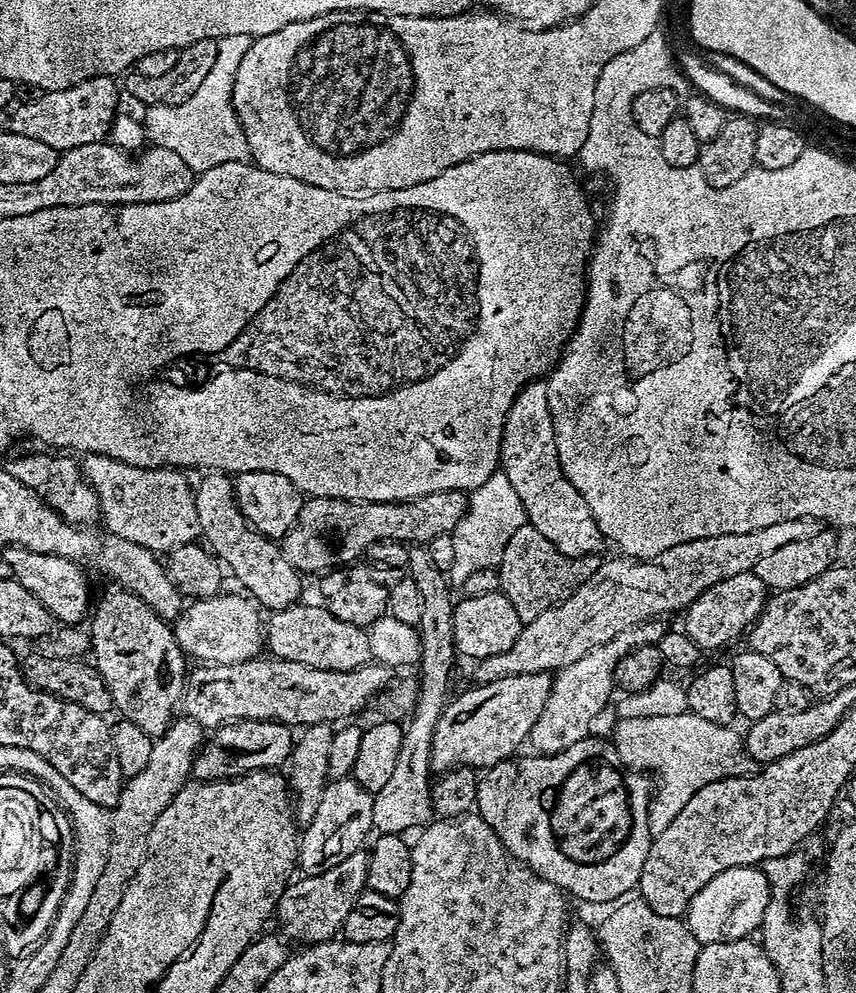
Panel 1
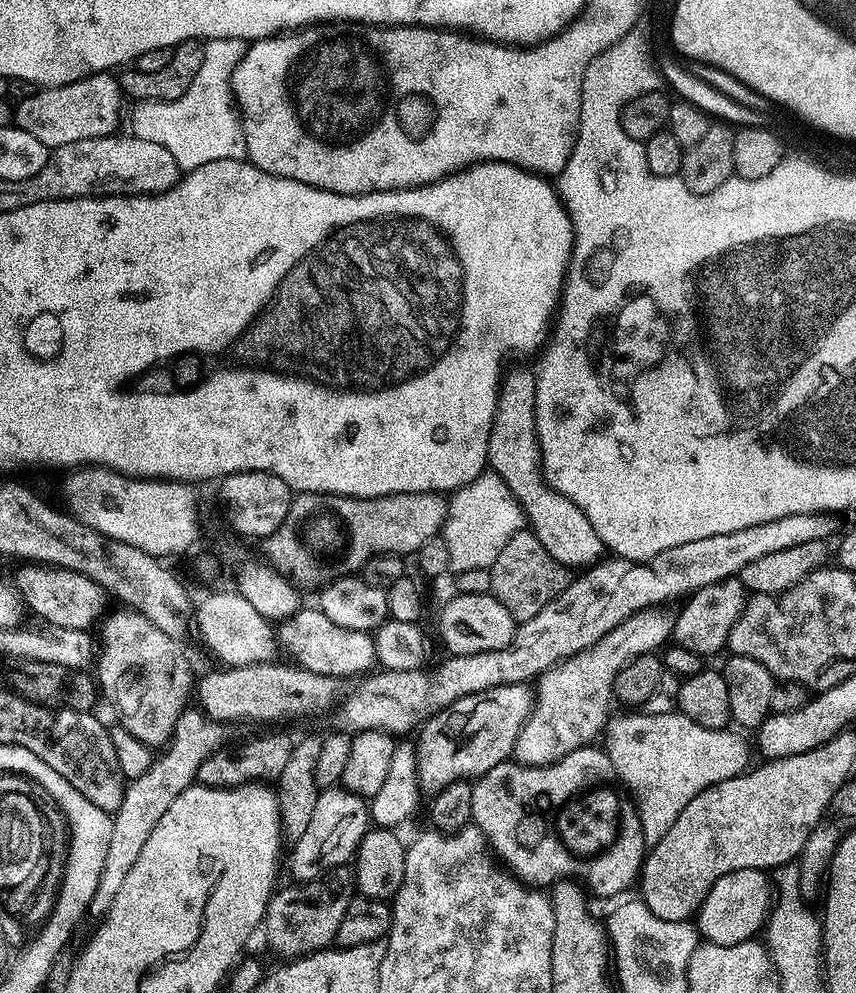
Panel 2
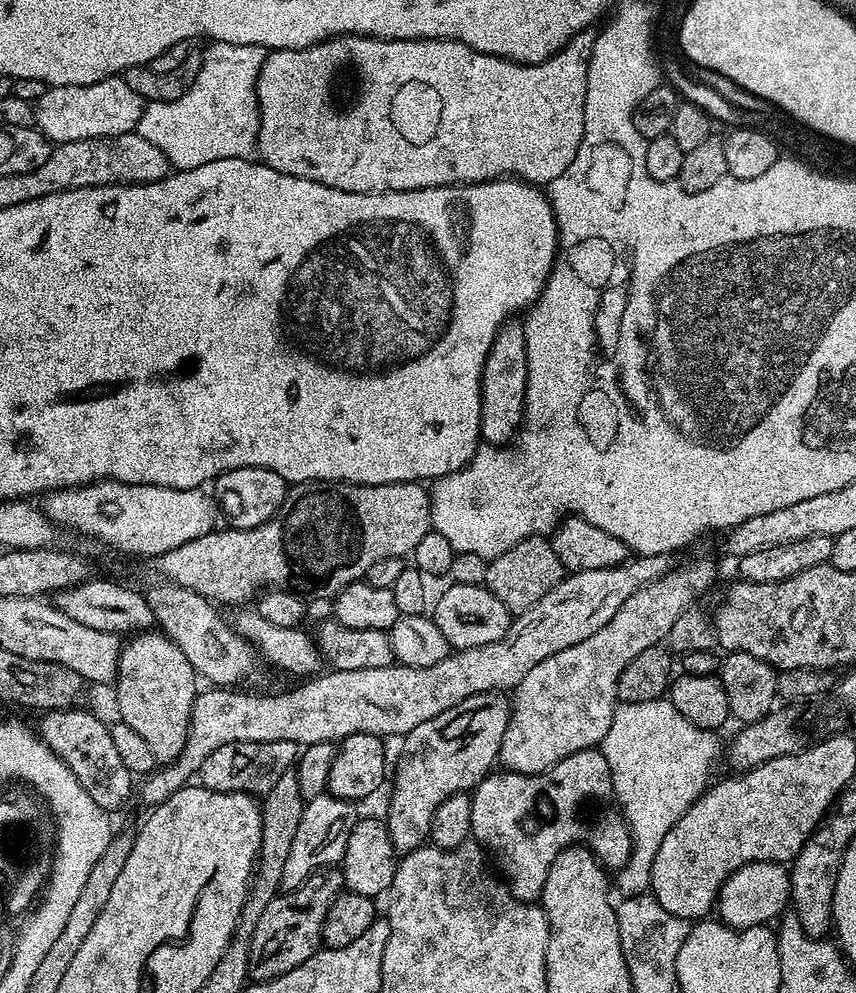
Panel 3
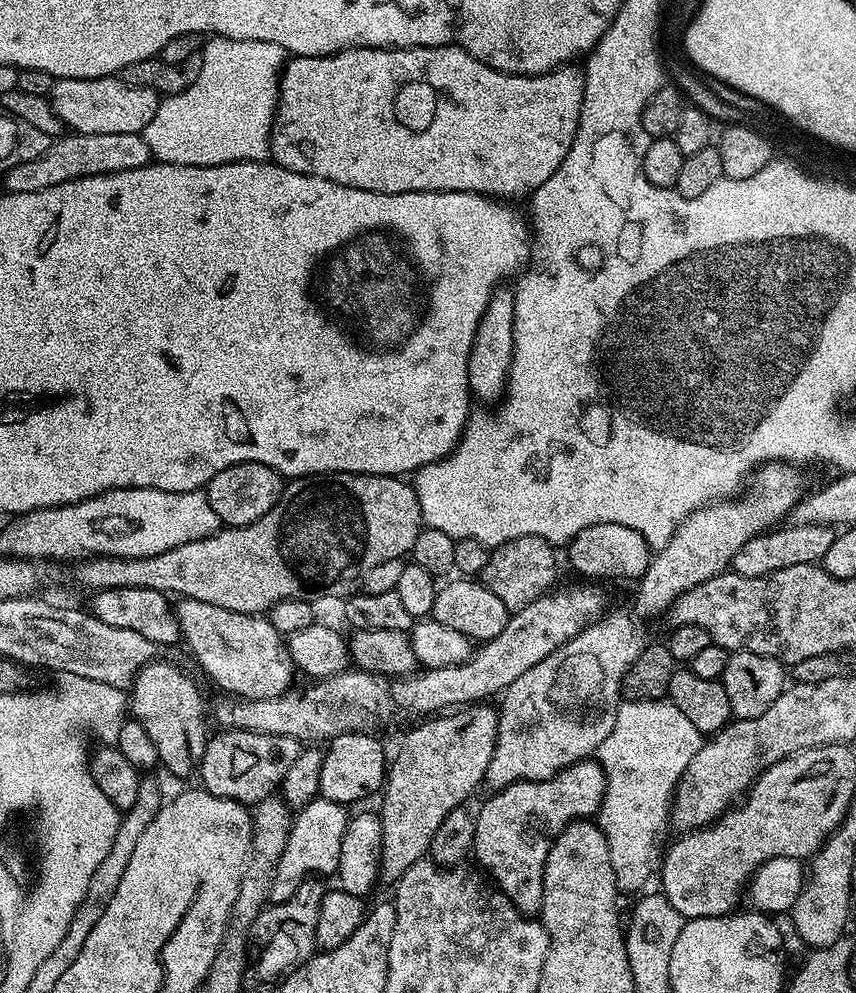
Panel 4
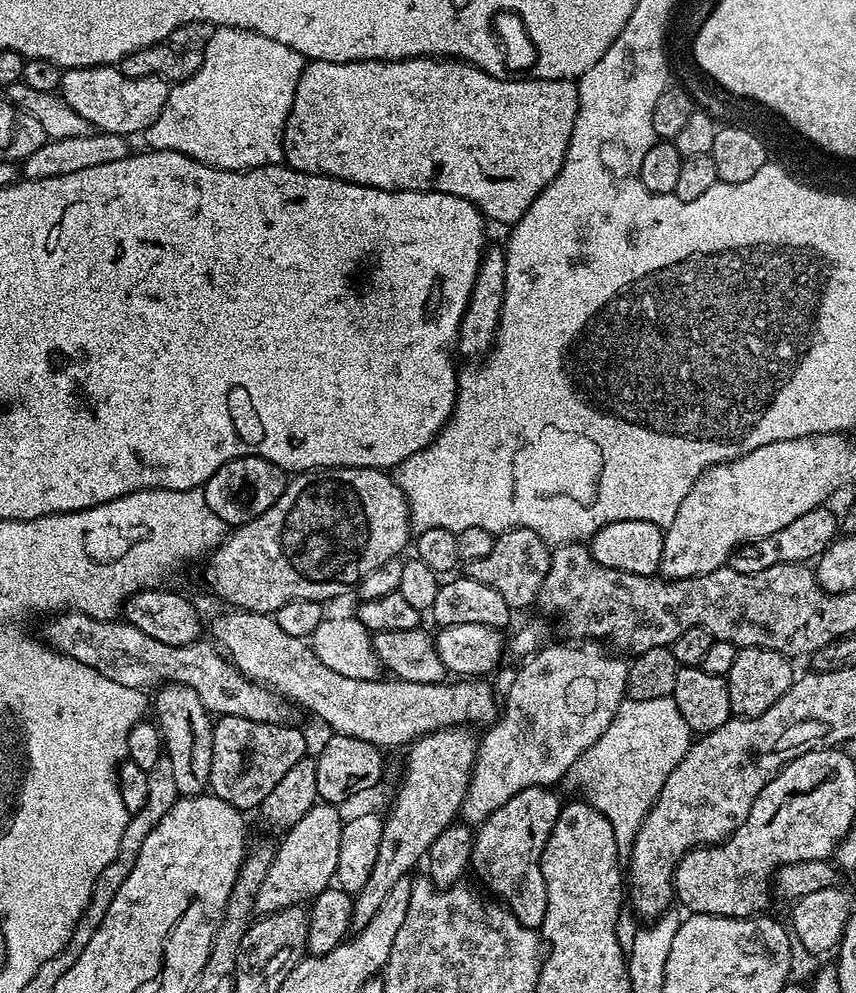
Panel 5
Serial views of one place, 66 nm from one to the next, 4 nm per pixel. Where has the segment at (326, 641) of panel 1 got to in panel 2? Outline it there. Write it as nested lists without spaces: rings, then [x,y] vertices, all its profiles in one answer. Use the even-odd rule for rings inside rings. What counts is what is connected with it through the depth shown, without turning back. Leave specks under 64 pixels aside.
[[[316,606],[301,607],[289,620],[283,621],[278,628],[278,642],[283,649],[288,648],[299,667],[323,676],[359,677],[371,673],[378,664],[373,633],[346,630],[346,626],[330,622],[330,618],[326,618],[326,614],[322,614]]]

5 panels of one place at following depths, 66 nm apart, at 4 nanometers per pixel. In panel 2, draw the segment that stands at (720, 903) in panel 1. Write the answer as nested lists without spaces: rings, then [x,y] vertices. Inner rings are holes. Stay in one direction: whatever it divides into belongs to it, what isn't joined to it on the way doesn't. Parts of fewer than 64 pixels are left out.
[[[747,868],[723,875],[711,887],[696,915],[699,935],[716,945],[738,945],[749,941],[767,923],[771,911],[772,886],[763,869]]]

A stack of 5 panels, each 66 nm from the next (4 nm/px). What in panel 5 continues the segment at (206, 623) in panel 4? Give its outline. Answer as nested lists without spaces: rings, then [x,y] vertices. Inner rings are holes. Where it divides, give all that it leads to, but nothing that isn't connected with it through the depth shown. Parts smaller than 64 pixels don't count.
[[[228,610],[225,616],[220,616],[213,622],[212,636],[211,639],[219,645],[223,655],[231,660],[232,665],[246,679],[272,689],[281,698],[289,696],[302,707],[309,708],[318,719],[325,720],[332,727],[333,733],[362,738],[362,742],[370,742],[381,750],[396,748],[399,744],[411,745],[412,741],[420,740],[426,734],[443,728],[477,726],[476,724],[491,726],[495,724],[498,717],[498,696],[492,693],[490,685],[483,684],[485,682],[483,679],[460,678],[455,681],[457,684],[448,684],[449,682],[423,684],[395,678],[359,680],[343,677],[342,674],[335,673],[319,661],[307,639],[294,638],[294,634],[286,634],[286,630],[278,626],[275,615],[266,612]]]

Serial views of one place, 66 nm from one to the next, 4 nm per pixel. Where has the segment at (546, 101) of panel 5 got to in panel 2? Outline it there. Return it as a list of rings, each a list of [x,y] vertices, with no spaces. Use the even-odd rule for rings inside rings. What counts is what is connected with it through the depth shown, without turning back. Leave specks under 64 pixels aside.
[[[336,22],[331,26],[310,26],[305,30],[295,31],[293,34],[281,34],[277,37],[269,37],[267,40],[258,40],[247,45],[246,51],[241,57],[240,64],[236,67],[236,75],[232,77],[232,89],[235,101],[238,103],[238,111],[242,117],[244,126],[244,137],[246,138],[247,159],[255,164],[257,168],[266,170],[275,176],[290,178],[294,182],[309,184],[315,188],[321,188],[334,194],[343,196],[361,196],[367,192],[397,192],[400,188],[420,188],[424,184],[436,184],[444,180],[447,176],[453,176],[455,172],[462,172],[465,168],[471,168],[475,164],[487,164],[489,162],[499,162],[502,164],[517,164],[530,172],[543,174],[545,177],[552,178],[563,170],[568,159],[572,157],[572,151],[576,145],[576,136],[580,132],[580,111],[582,110],[582,82],[590,62],[598,58],[608,48],[609,41],[604,38],[605,25],[600,22],[576,22],[571,25],[570,30],[560,32],[553,36],[551,40],[545,41],[537,46],[509,46],[489,42],[483,38],[473,38],[468,34],[461,34],[456,30],[441,30],[438,28],[421,28],[419,26],[373,26],[370,24],[357,24],[355,22]]]

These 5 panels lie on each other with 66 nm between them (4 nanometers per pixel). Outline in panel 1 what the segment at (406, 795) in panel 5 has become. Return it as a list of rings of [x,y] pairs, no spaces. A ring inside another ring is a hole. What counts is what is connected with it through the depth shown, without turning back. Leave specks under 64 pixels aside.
[[[547,672],[500,678],[498,682],[476,684],[457,700],[449,699],[438,718],[432,735],[430,768],[433,773],[453,770],[487,770],[498,762],[515,757],[527,741],[534,722],[552,689],[552,676]]]

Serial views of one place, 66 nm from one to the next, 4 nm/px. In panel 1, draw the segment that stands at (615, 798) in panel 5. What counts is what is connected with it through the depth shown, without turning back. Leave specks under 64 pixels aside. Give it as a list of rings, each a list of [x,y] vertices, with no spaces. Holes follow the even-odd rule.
[[[693,712],[666,714],[666,718],[626,718],[615,721],[616,729],[610,741],[616,750],[617,761],[628,770],[650,774],[654,791],[649,802],[649,829],[653,836],[662,834],[674,818],[710,782],[731,776],[747,776],[753,771],[754,761],[744,750],[744,736],[727,724],[706,722]]]

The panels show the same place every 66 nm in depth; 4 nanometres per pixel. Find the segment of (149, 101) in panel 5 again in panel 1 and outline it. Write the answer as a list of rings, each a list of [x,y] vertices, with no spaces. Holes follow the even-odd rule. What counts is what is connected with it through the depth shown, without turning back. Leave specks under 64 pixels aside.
[[[91,76],[66,90],[41,91],[30,102],[17,103],[11,109],[7,127],[14,134],[22,134],[26,138],[46,142],[46,146],[55,148],[57,153],[66,152],[69,148],[83,144],[99,144],[111,133],[112,123],[118,115],[116,103],[120,100],[119,95],[121,96],[121,93],[118,91],[117,81],[113,77]]]

